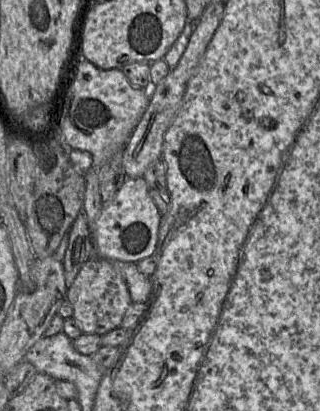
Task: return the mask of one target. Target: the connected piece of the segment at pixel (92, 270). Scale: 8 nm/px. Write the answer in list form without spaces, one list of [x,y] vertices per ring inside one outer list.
[[[92,258],[85,262],[67,289],[66,299],[73,308],[73,317],[84,334],[104,334],[121,326],[127,309],[133,303],[127,284],[113,262]]]

